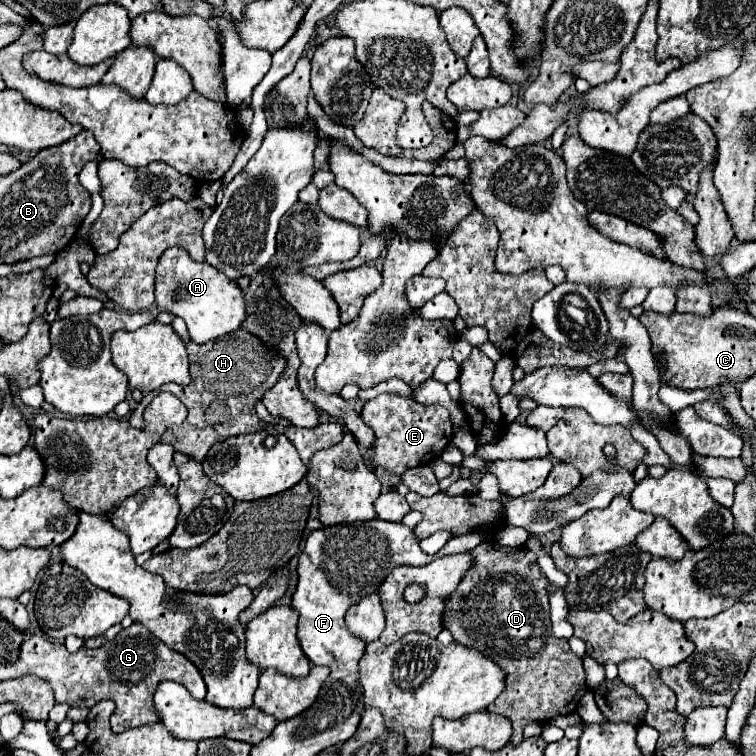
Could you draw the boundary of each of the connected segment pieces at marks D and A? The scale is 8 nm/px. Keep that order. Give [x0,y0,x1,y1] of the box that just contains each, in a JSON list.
[[443,542,587,744],[155,246,245,344]]

